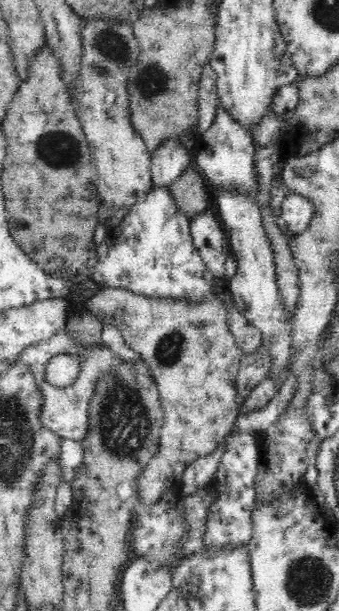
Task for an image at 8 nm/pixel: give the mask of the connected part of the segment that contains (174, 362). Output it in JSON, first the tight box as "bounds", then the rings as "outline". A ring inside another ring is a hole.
{"bounds":[85,287,244,515],"outline":[[[105,287],[93,289],[92,294],[86,298],[85,307],[103,324],[119,328],[125,344],[138,352],[143,363],[150,368],[153,380],[158,385],[160,398],[162,398],[164,424],[158,452],[156,456],[152,456],[152,460],[148,460],[137,485],[140,502],[135,512],[139,515],[146,512],[152,504],[156,504],[166,489],[181,482],[188,464],[214,452],[225,440],[226,434],[232,430],[237,417],[240,416],[236,383],[244,353],[237,349],[236,338],[230,333],[227,303],[217,295],[210,295],[199,303],[186,303],[186,301],[170,298],[158,299],[139,295],[125,288]]]}

